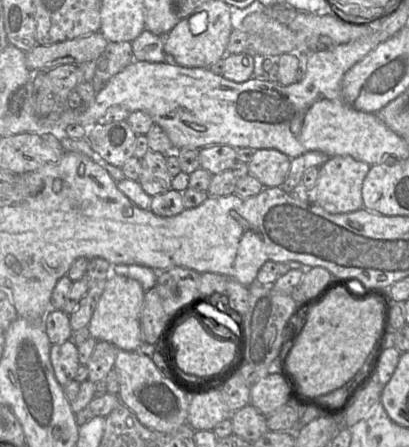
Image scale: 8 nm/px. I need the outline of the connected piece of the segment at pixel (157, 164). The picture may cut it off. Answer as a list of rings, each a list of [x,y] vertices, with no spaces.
[[[149,150],[141,158],[142,174],[138,180],[142,189],[151,197],[171,190],[173,177],[167,168],[167,156]]]

